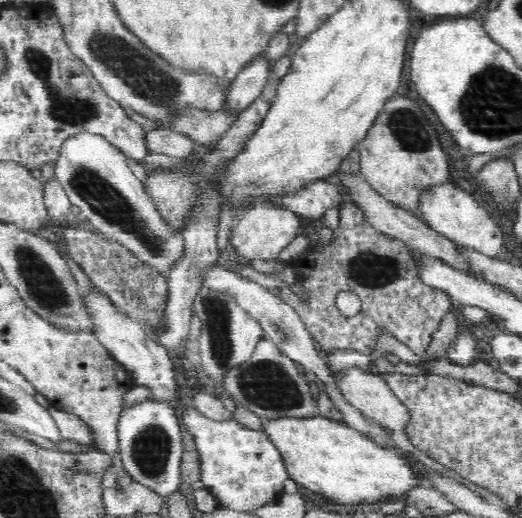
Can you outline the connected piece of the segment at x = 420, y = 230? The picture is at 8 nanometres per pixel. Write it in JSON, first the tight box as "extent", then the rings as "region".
{"extent":[339,172,469,272],"region":[[[339,172],[340,184],[348,187],[351,194],[349,196],[356,203],[358,208],[361,208],[366,213],[366,218],[370,220],[372,226],[377,228],[381,233],[392,238],[403,240],[408,247],[420,252],[422,255],[429,256],[432,259],[440,260],[444,265],[454,268],[457,271],[468,272],[469,267],[464,263],[464,259],[459,257],[459,252],[451,246],[451,242],[443,236],[439,236],[435,230],[427,228],[425,224],[421,224],[421,220],[417,220],[416,215],[395,206],[392,202],[381,195],[377,194],[370,185],[358,175],[347,175]]]}

